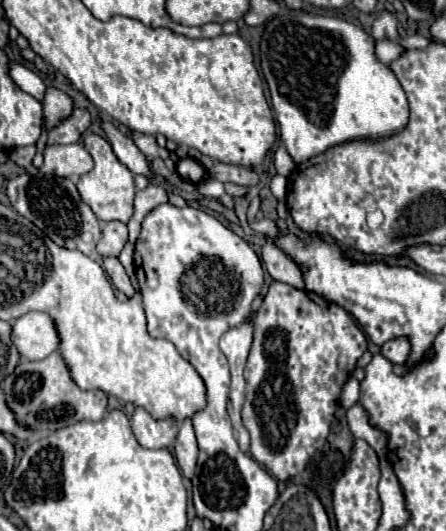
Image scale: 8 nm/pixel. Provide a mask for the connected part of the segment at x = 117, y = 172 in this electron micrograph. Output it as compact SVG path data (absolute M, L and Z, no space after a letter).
M86 134L84 136L84 148L92 154L94 158L94 168L80 176L78 180L78 192L82 196L82 202L88 204L92 208L92 212L104 220L104 222L112 222L112 220L120 220L120 222L128 222L134 214L134 194L136 194L136 186L134 186L134 174L120 164L120 160L114 156L112 146L108 144L106 138L102 138L100 134Z

